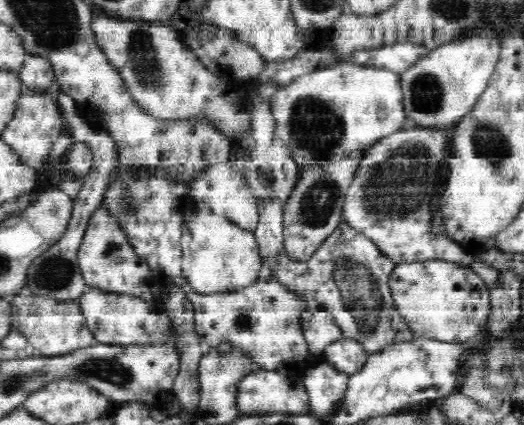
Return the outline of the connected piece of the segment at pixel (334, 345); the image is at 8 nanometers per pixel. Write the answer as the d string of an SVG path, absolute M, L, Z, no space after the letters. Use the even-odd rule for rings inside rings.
M344 335L326 346L323 356L334 369L350 376L358 373L367 360L363 344Z

